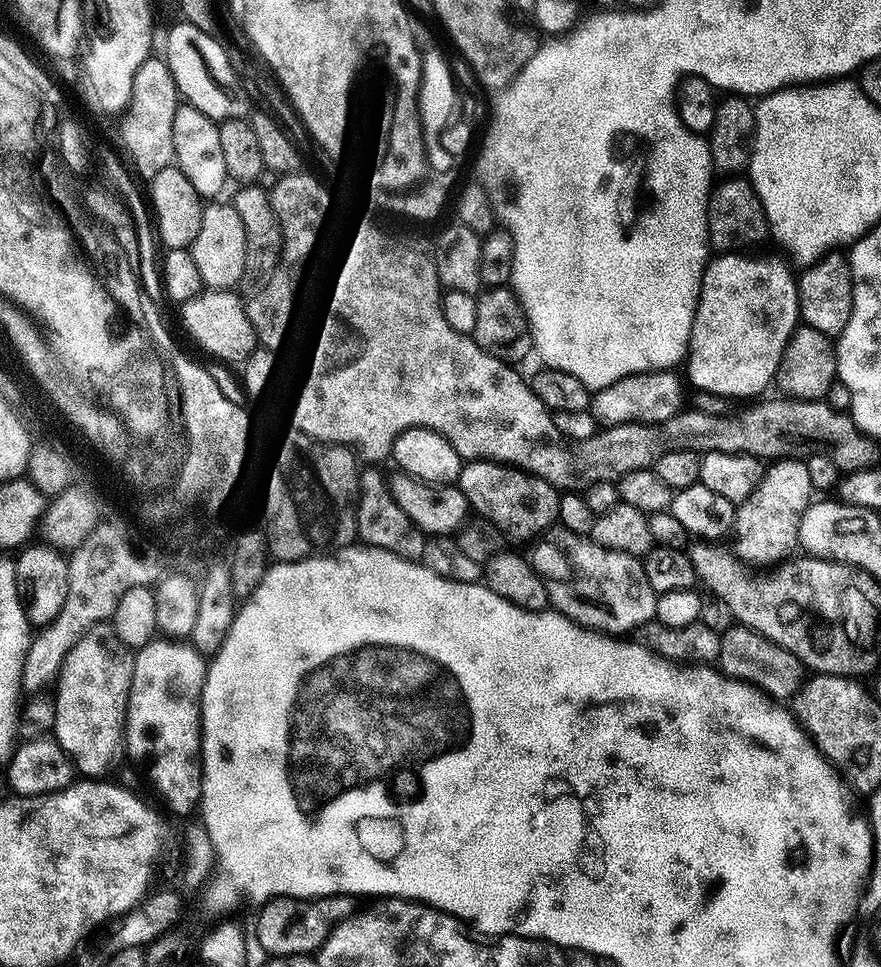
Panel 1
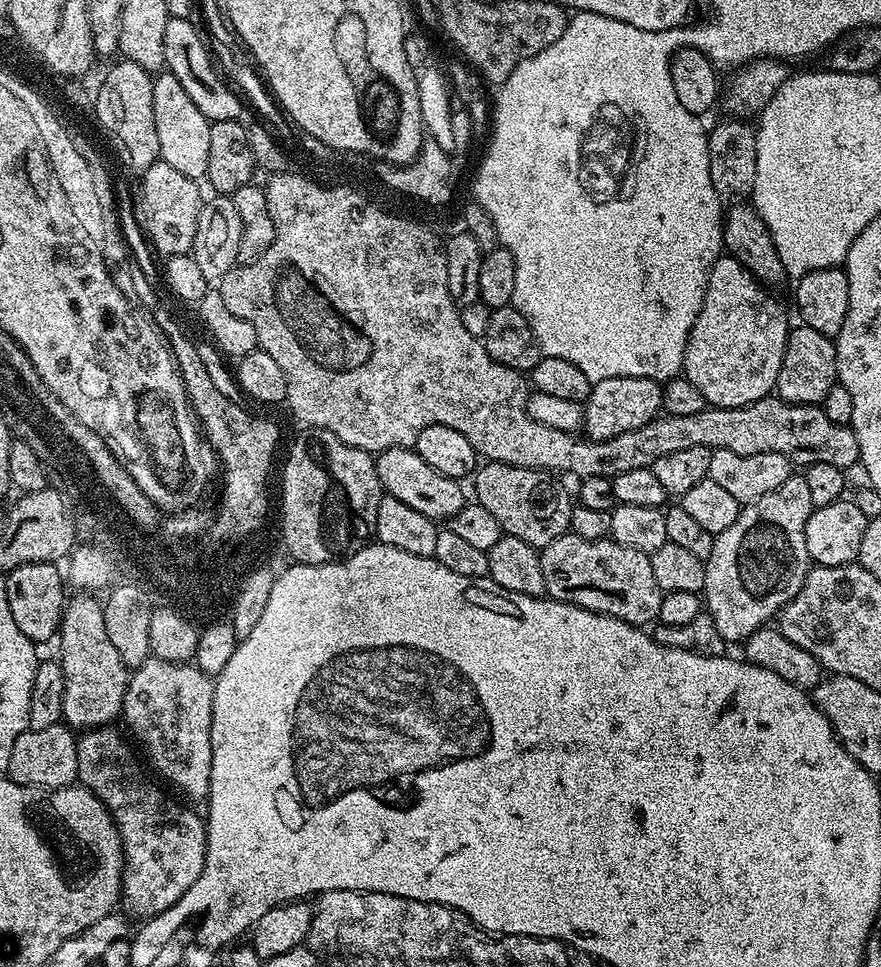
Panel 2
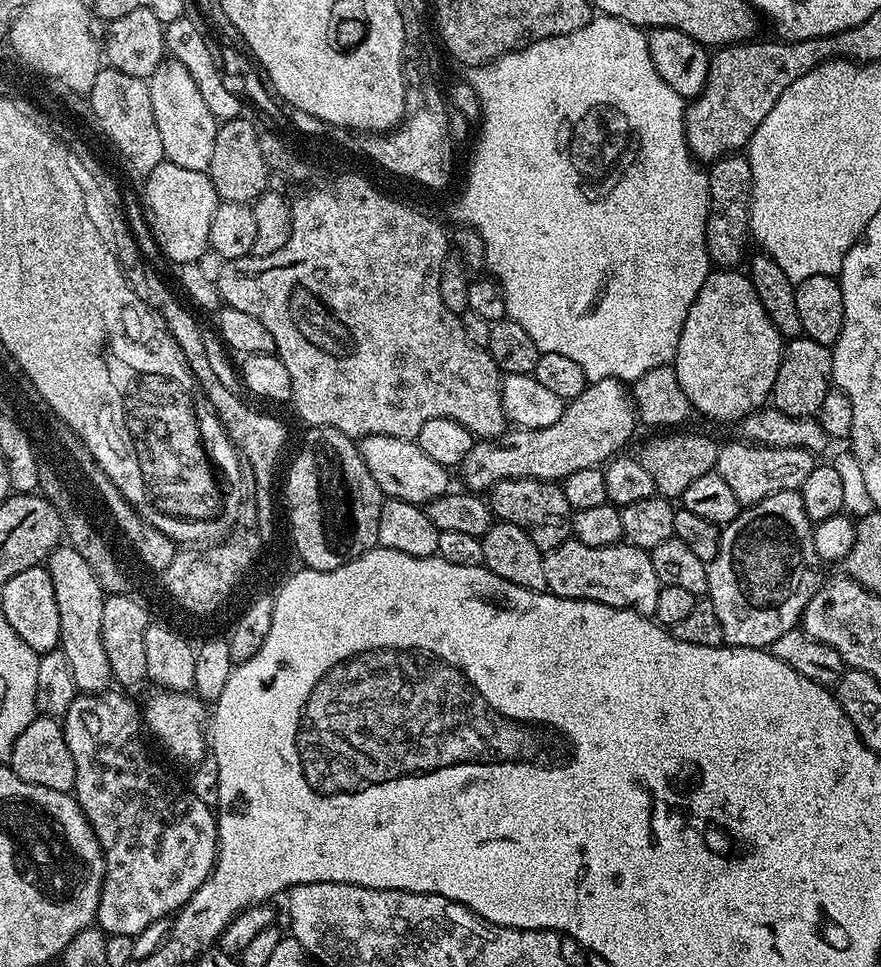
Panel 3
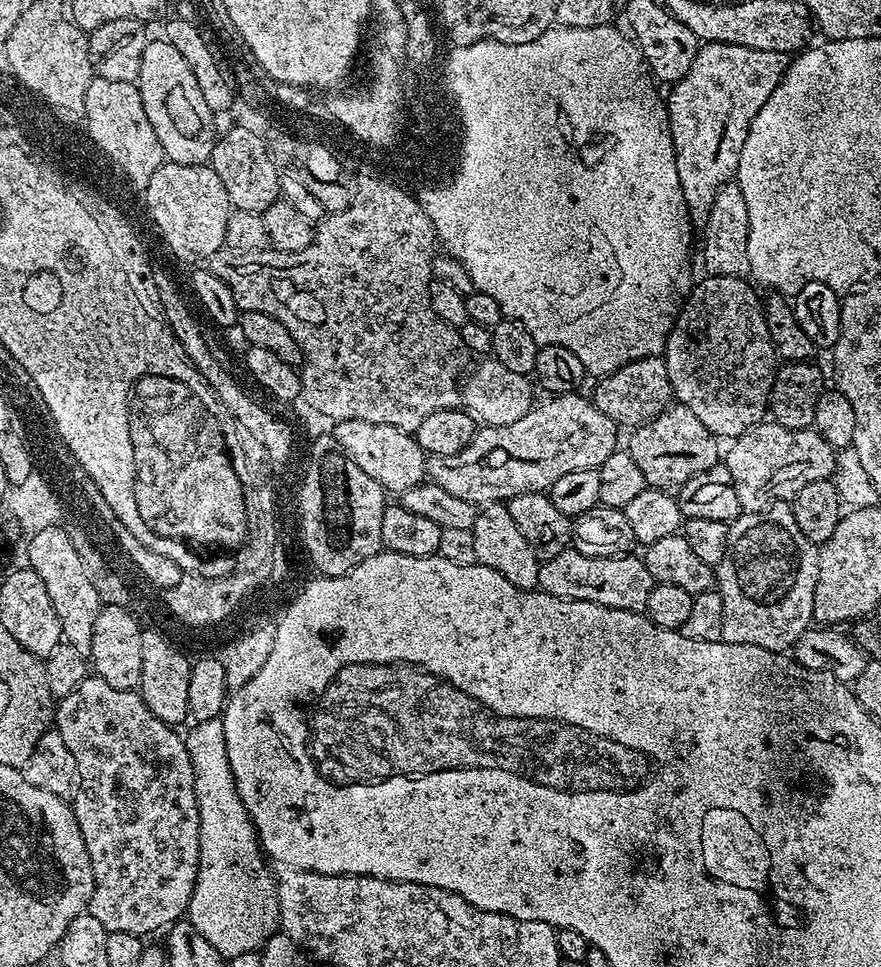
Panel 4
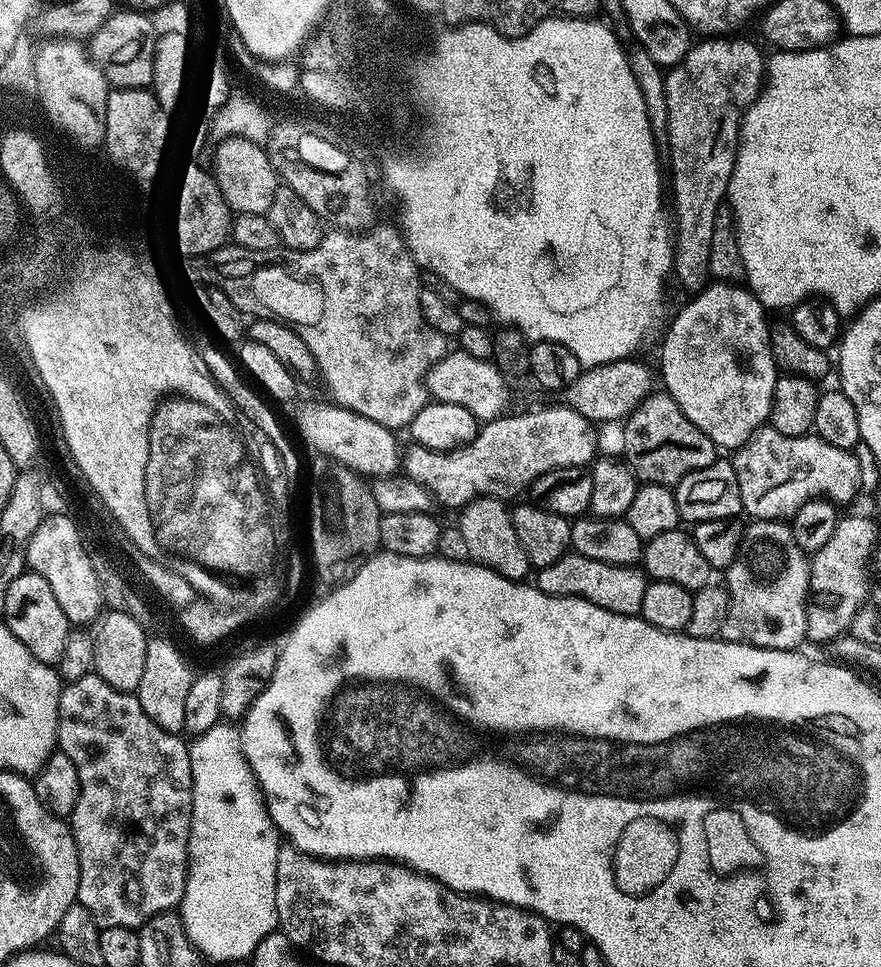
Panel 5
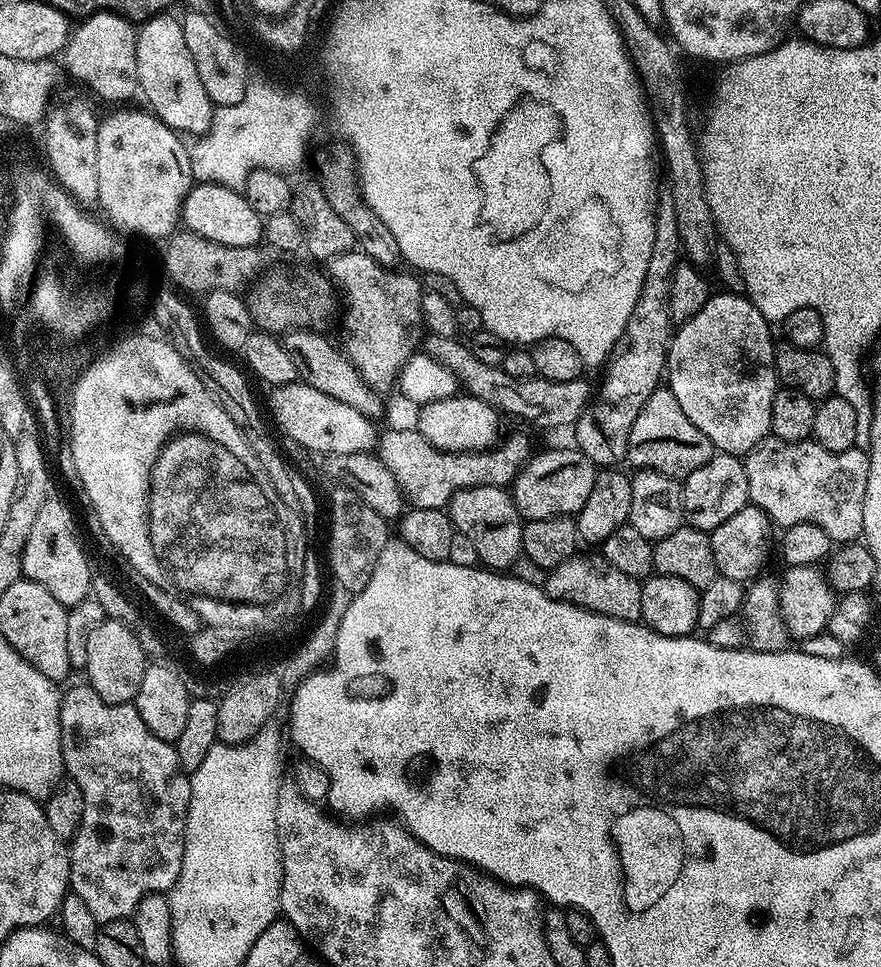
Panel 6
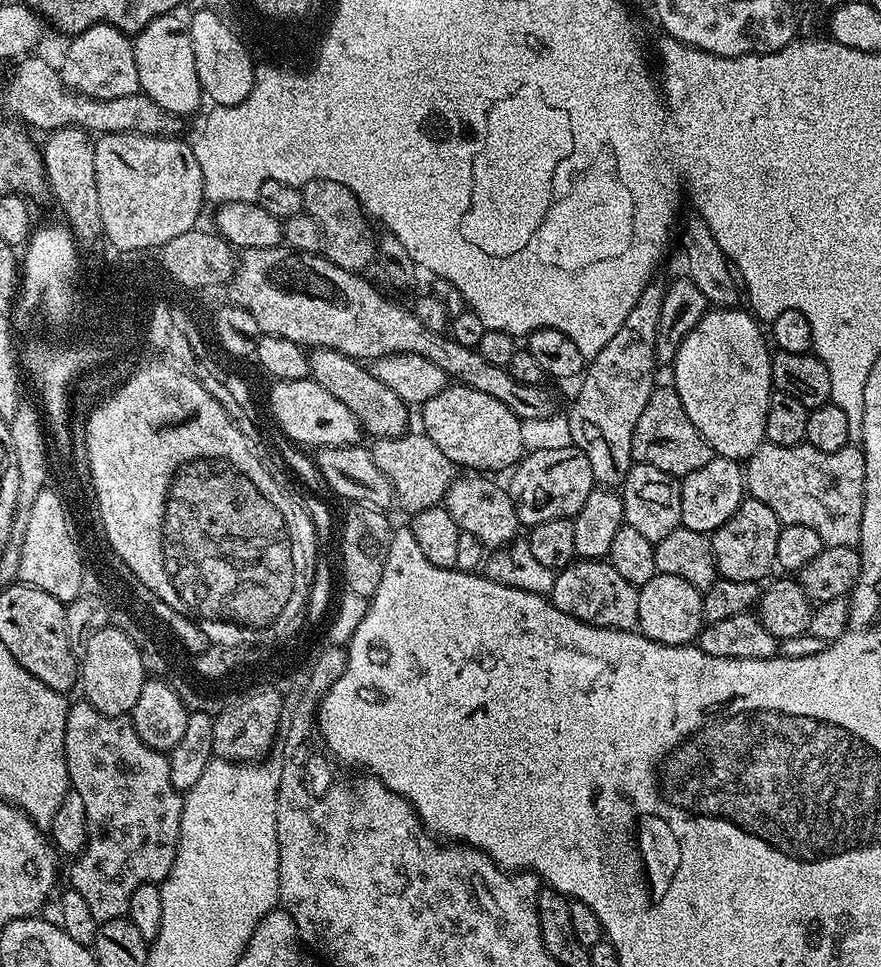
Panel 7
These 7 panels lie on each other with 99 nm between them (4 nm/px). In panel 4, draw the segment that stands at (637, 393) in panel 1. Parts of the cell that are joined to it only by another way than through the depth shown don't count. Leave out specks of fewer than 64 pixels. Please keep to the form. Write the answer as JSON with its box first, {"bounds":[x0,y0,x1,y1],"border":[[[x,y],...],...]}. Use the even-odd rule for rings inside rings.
{"bounds":[426,391,618,506],"border":[[[579,391],[567,392],[561,396],[553,395],[545,404],[537,403],[529,412],[509,425],[477,427],[474,438],[458,454],[449,456],[428,456],[426,460],[426,476],[429,481],[457,498],[477,506],[507,502],[518,494],[527,492],[547,493],[548,488],[558,478],[570,474],[574,470],[595,468],[599,470],[602,462],[617,451],[616,432],[618,426],[606,414],[602,414],[587,395],[580,396]]]}

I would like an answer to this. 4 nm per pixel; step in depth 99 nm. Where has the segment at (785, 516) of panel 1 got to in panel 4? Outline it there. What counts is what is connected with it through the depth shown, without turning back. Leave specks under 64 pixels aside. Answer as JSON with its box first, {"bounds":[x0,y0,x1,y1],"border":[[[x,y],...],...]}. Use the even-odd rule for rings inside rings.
{"bounds":[714,500,820,653],"border":[[[778,500],[774,504],[769,504],[761,512],[744,512],[737,520],[728,524],[728,549],[722,558],[722,562],[714,568],[714,588],[722,598],[722,634],[720,640],[726,644],[749,644],[765,648],[771,652],[783,653],[791,649],[796,643],[796,639],[804,633],[813,623],[812,611],[814,610],[814,586],[818,582],[818,558],[820,549],[810,542],[810,538],[805,538],[802,530],[798,530],[798,522],[794,522],[792,505],[787,500]]]}

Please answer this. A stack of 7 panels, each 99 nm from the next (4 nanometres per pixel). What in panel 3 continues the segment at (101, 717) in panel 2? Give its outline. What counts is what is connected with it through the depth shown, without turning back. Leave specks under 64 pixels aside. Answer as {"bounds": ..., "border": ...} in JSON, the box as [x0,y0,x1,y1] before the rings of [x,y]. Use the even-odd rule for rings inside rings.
{"bounds":[46,546,113,693],"border":[[[58,546],[49,554],[46,567],[50,578],[54,582],[54,598],[58,602],[58,618],[60,619],[59,651],[66,654],[70,662],[70,670],[74,674],[74,682],[81,693],[106,692],[113,683],[110,662],[106,662],[106,646],[102,646],[102,606],[104,605],[105,591],[100,588],[98,578],[86,564],[85,558],[78,550],[71,546]]]}

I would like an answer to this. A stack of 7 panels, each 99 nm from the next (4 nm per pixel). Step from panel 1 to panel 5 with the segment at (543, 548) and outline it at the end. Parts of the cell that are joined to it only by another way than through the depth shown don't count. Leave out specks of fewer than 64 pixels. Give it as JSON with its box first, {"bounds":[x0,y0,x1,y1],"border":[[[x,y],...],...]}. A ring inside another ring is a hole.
{"bounds":[535,554,650,616],"border":[[[575,554],[558,558],[558,562],[539,569],[535,575],[535,587],[541,588],[546,594],[573,596],[579,600],[594,602],[594,606],[602,606],[602,610],[610,610],[623,616],[640,616],[642,594],[646,594],[646,586],[650,582],[639,567],[610,566],[606,562],[594,562],[594,558]]]}

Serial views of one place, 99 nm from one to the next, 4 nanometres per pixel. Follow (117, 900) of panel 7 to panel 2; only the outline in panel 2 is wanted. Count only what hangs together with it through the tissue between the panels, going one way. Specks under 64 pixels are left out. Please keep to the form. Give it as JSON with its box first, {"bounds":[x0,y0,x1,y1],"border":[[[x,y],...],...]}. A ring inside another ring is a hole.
{"bounds":[76,726,208,918],"border":[[[116,726],[90,728],[79,733],[76,741],[78,750],[78,780],[88,788],[104,805],[116,824],[120,835],[120,845],[124,851],[124,877],[120,879],[120,894],[123,907],[128,907],[140,918],[151,918],[170,910],[194,882],[204,869],[206,862],[206,846],[208,830],[205,821],[187,803],[179,804],[171,800],[146,773],[140,769],[136,756],[132,753],[133,745],[124,741],[125,733],[119,732]]]}

